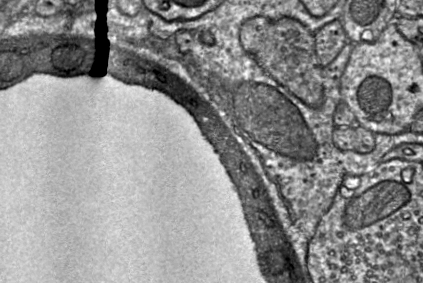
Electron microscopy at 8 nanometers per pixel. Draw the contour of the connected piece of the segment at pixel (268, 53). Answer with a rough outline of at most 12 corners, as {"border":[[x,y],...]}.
{"border":[[271,21],[253,58],[309,107],[323,104],[314,34]]}

